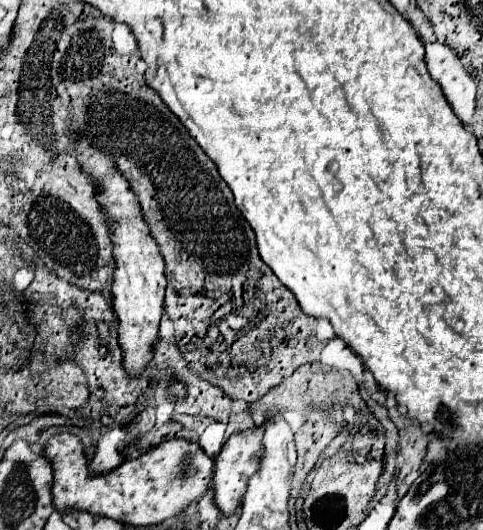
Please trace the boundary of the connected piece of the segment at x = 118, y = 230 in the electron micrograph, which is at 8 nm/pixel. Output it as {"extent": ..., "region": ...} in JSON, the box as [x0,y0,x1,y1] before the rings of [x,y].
{"extent":[76,139,164,373],"region":[[[88,139],[76,141],[78,167],[90,179],[96,181],[98,187],[98,205],[110,225],[110,241],[114,245],[114,281],[112,281],[112,297],[114,311],[118,315],[118,337],[124,353],[124,367],[130,373],[142,371],[150,361],[150,347],[158,337],[158,325],[164,309],[164,259],[160,255],[158,243],[150,235],[150,227],[144,221],[140,201],[132,193],[128,179],[114,167],[114,163],[96,149]]]}

